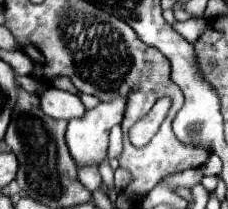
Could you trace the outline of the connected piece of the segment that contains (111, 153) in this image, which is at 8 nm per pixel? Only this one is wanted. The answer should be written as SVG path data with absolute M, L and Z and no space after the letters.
M120 125L114 126L109 135L109 147L107 150L107 159L118 158L123 150L123 138Z

